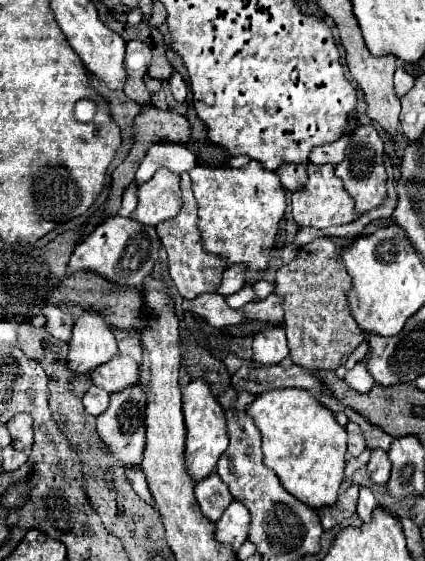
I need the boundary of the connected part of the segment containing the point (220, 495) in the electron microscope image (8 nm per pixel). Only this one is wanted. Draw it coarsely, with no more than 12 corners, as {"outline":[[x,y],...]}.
{"outline":[[213,471],[195,483],[195,499],[215,523],[233,497]]}

